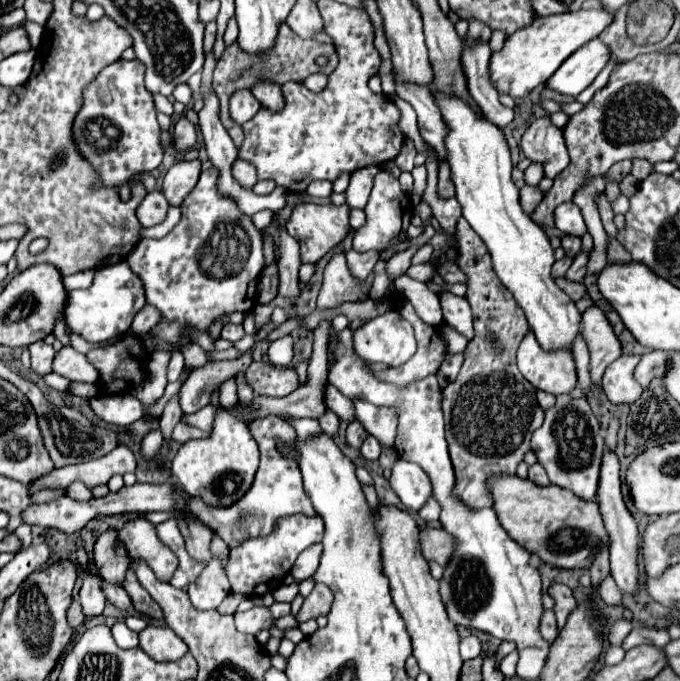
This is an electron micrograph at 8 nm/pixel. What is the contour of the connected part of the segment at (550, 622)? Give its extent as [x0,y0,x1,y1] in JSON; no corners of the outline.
[539,609,557,643]

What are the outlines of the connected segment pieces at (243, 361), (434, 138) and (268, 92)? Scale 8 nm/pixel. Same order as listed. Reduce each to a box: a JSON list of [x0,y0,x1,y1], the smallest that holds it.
[[179,347,255,413],[395,85,447,161],[253,83,283,111]]

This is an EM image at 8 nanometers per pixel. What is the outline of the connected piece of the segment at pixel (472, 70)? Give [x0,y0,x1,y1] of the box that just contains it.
[463,43,513,127]

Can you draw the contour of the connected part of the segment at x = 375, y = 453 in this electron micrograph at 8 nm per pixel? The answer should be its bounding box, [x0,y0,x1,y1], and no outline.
[361,435,381,461]

